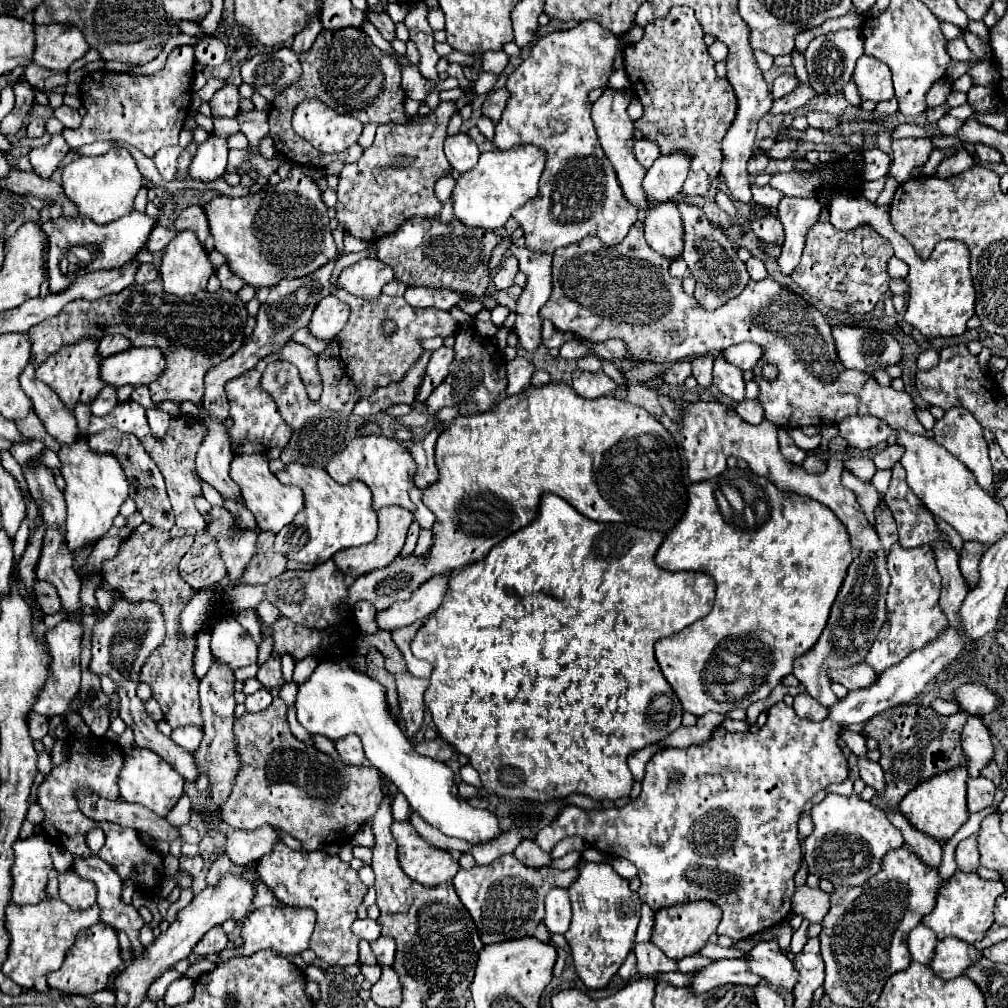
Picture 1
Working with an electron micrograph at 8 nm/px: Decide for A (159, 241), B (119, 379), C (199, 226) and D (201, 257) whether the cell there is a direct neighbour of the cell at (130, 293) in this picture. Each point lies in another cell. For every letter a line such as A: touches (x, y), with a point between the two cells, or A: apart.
A: apart
B: touches (163, 357)
C: apart
D: touches (176, 295)

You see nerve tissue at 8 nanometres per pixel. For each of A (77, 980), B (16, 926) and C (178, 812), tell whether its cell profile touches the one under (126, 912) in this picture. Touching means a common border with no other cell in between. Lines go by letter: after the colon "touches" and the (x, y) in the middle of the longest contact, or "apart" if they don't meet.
A: touches (108, 925)
B: touches (99, 911)
C: apart

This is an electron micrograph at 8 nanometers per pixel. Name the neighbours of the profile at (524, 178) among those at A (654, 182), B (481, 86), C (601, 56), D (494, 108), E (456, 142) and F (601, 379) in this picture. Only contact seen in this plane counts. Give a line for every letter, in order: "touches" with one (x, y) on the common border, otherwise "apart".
A: apart
B: apart
C: touches (541, 174)
D: apart
E: touches (473, 167)
F: apart

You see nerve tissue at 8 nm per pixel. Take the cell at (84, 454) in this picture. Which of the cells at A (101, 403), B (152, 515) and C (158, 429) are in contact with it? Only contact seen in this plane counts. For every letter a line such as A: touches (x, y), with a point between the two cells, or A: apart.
A: apart
B: touches (116, 458)
C: apart

